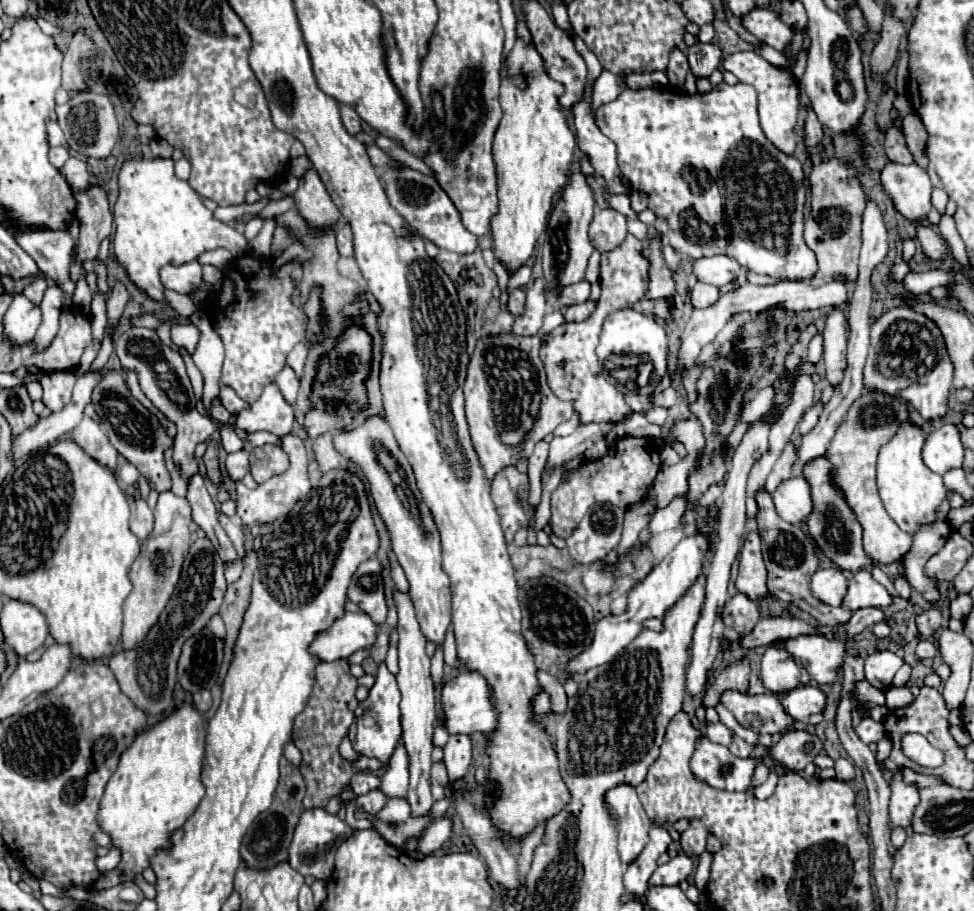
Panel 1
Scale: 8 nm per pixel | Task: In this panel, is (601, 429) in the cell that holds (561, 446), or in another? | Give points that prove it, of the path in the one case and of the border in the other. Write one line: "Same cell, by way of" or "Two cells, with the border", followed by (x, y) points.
Same cell, by way of (581, 436)

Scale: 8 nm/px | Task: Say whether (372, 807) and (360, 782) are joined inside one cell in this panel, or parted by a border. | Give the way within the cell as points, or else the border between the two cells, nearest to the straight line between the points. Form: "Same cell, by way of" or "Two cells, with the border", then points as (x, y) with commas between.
Two cells, with the border (358, 796), (365, 795), (366, 793), (369, 793), (369, 790), (377, 789), (377, 786), (381, 786)

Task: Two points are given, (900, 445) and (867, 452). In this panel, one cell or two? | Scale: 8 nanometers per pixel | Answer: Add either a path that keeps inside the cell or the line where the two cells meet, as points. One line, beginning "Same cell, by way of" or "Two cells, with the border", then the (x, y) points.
Two cells, with the border (911, 422), (904, 423), (898, 429), (896, 436), (892, 437), (892, 440), (883, 446), (877, 460), (877, 486), (880, 499), (888, 515), (900, 527)

